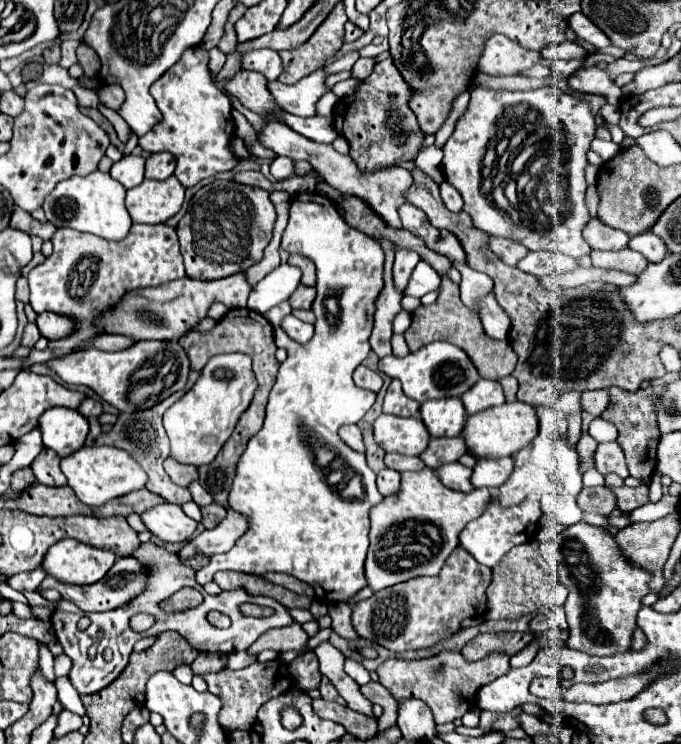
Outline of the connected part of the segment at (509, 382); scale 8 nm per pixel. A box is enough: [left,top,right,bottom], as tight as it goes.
[500,375,518,401]

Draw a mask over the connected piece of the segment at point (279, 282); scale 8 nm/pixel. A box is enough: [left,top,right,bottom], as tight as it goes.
[248,263,300,313]

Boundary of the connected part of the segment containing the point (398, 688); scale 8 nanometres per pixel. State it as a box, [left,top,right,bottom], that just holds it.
[376,653,510,723]

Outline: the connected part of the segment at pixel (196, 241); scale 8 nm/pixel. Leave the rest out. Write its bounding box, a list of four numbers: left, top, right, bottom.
[176,179,276,279]

